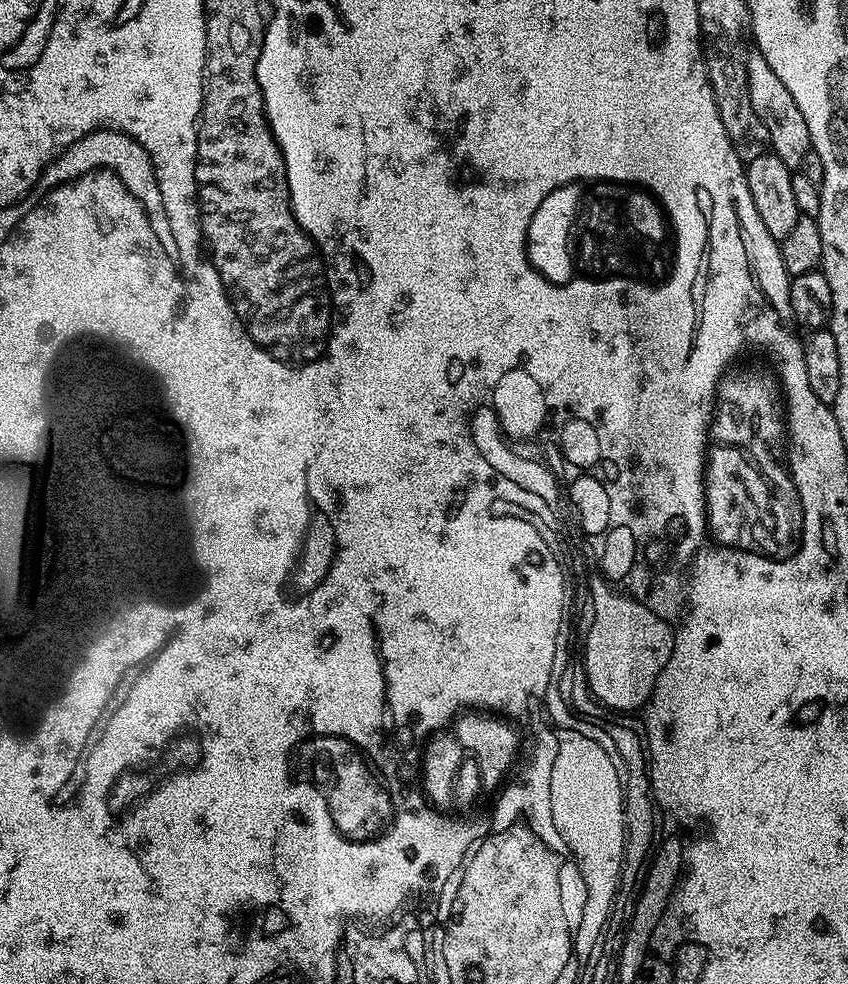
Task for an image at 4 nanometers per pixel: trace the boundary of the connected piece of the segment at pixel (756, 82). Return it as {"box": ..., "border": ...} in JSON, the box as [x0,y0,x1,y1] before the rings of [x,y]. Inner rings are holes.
{"box":[748,50,812,169],"border":[[[755,50],[748,54],[748,85],[750,86],[750,102],[754,106],[754,114],[766,122],[770,150],[790,169],[799,169],[802,158],[812,151],[812,139],[810,130],[806,126],[806,118],[802,118],[802,110],[798,110],[798,105],[790,95],[790,90],[786,90],[786,85],[778,74],[774,74],[774,69],[770,67],[770,62],[762,58],[762,54]]]}

